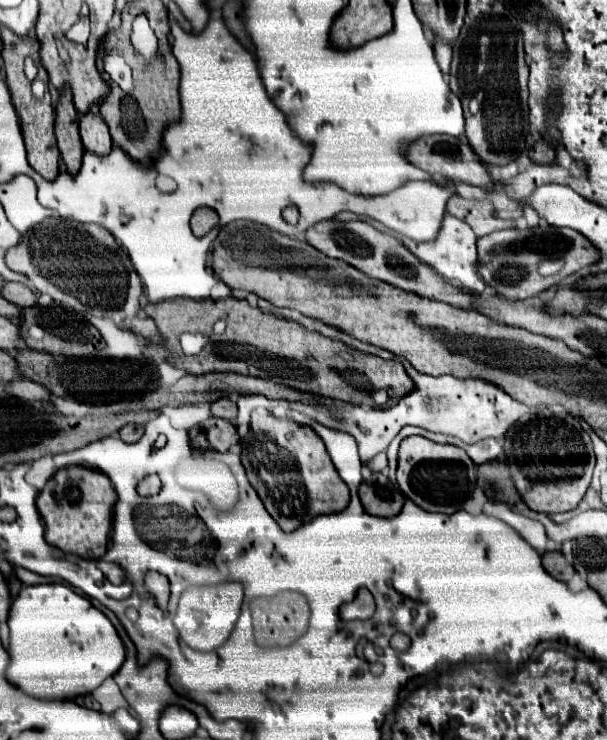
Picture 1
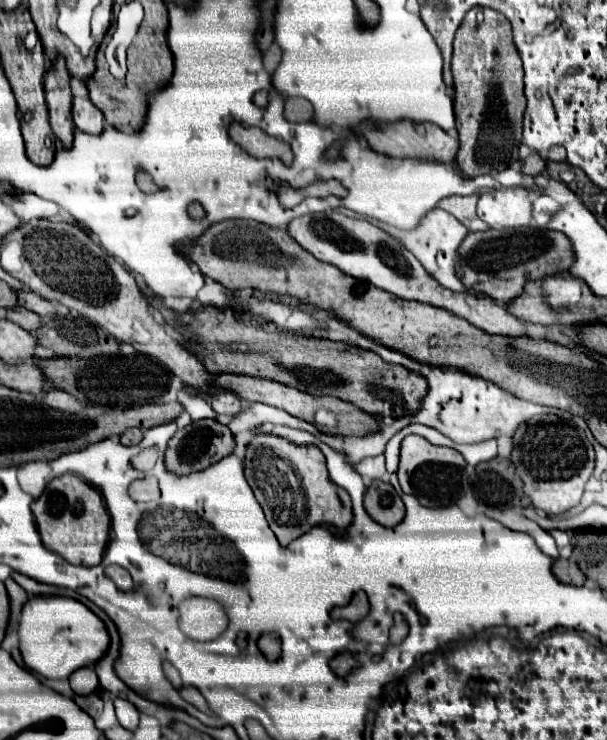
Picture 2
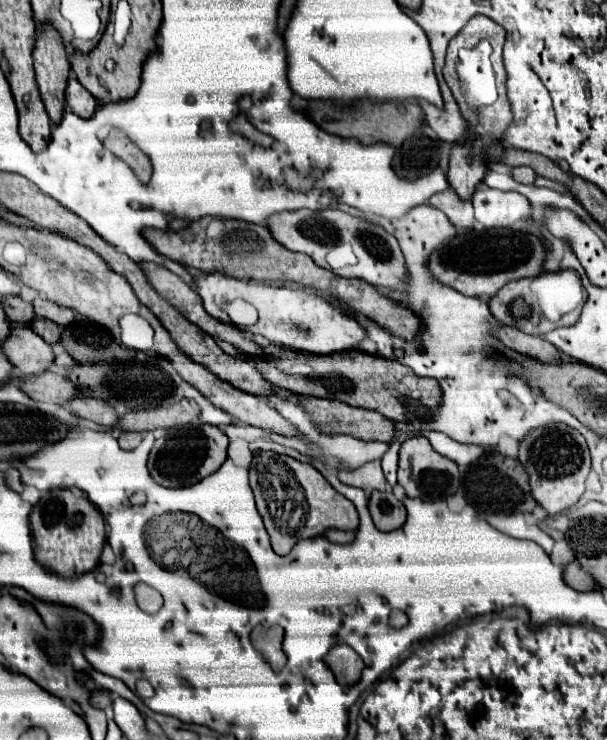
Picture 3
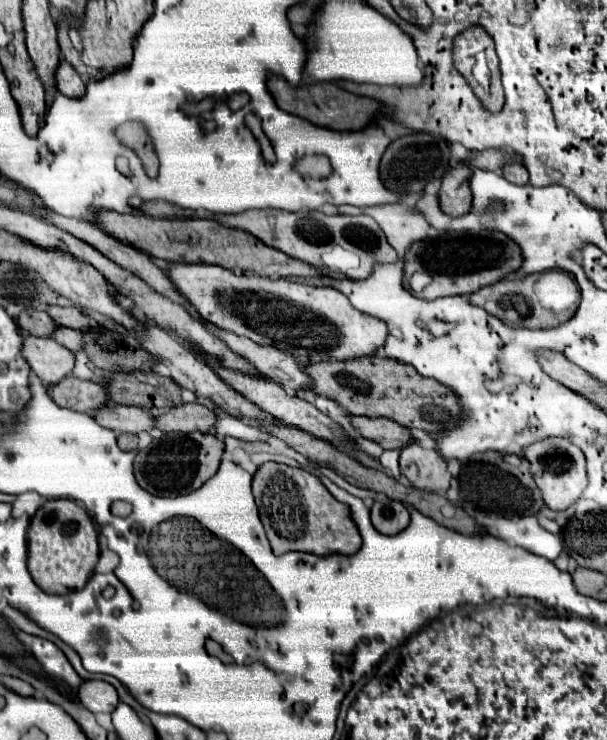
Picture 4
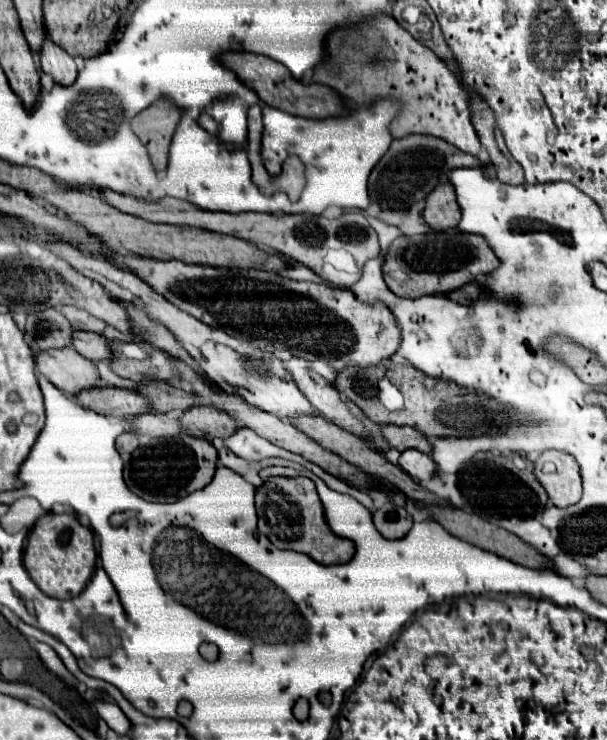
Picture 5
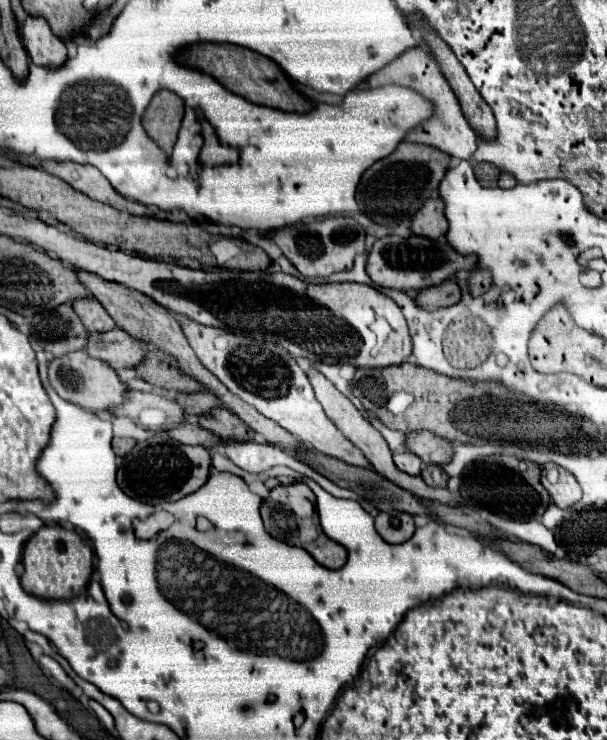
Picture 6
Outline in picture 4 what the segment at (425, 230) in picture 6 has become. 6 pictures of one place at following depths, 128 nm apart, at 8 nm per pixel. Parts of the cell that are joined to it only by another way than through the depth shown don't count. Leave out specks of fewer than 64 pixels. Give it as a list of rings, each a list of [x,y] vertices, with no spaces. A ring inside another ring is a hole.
[[[460,162],[456,168],[452,168],[444,178],[442,186],[438,192],[440,200],[440,210],[448,216],[464,216],[472,208],[472,194],[468,188],[468,176],[470,176],[470,166]]]

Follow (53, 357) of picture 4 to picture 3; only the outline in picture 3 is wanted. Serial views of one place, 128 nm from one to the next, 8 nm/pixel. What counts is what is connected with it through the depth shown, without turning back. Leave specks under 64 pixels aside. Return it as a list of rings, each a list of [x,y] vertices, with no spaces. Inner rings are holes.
[[[14,324],[14,332],[4,342],[4,352],[8,360],[26,376],[38,376],[54,362],[52,346],[26,326],[20,328]]]

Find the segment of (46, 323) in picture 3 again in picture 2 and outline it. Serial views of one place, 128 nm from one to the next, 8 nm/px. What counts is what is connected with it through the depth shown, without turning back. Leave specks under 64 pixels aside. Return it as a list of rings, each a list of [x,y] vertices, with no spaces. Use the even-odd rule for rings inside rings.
[[[16,306],[16,308],[6,310],[6,318],[12,320],[12,322],[16,322],[18,326],[22,326],[24,330],[28,330],[28,332],[32,332],[32,334],[34,334],[34,332],[42,326],[42,322],[44,322],[38,314],[30,312],[30,310],[22,308],[22,306]]]

